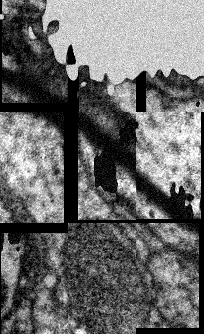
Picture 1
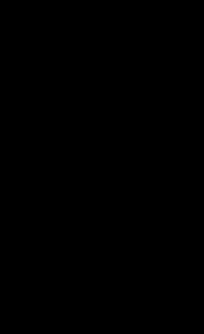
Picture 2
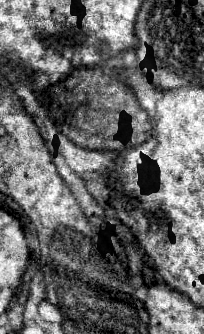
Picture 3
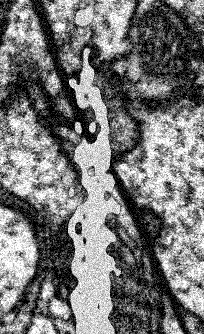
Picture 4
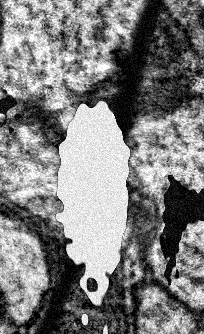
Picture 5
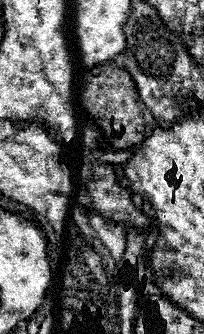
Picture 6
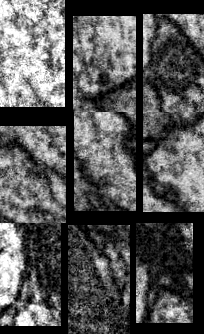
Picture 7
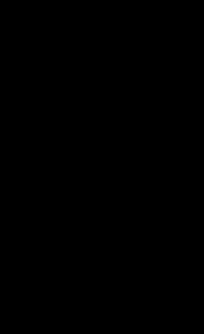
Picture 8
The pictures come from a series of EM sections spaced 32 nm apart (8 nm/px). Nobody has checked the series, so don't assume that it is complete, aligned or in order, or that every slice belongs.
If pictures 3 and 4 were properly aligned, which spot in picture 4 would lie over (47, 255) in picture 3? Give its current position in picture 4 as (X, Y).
(58, 250)

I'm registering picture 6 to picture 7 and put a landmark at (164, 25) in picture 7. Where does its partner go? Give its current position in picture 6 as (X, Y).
(139, 12)

